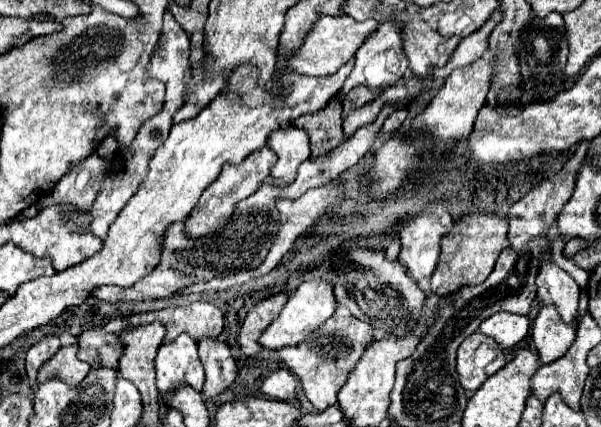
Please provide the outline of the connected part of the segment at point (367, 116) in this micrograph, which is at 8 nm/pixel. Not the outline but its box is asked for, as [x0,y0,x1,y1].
[343,100,387,136]

